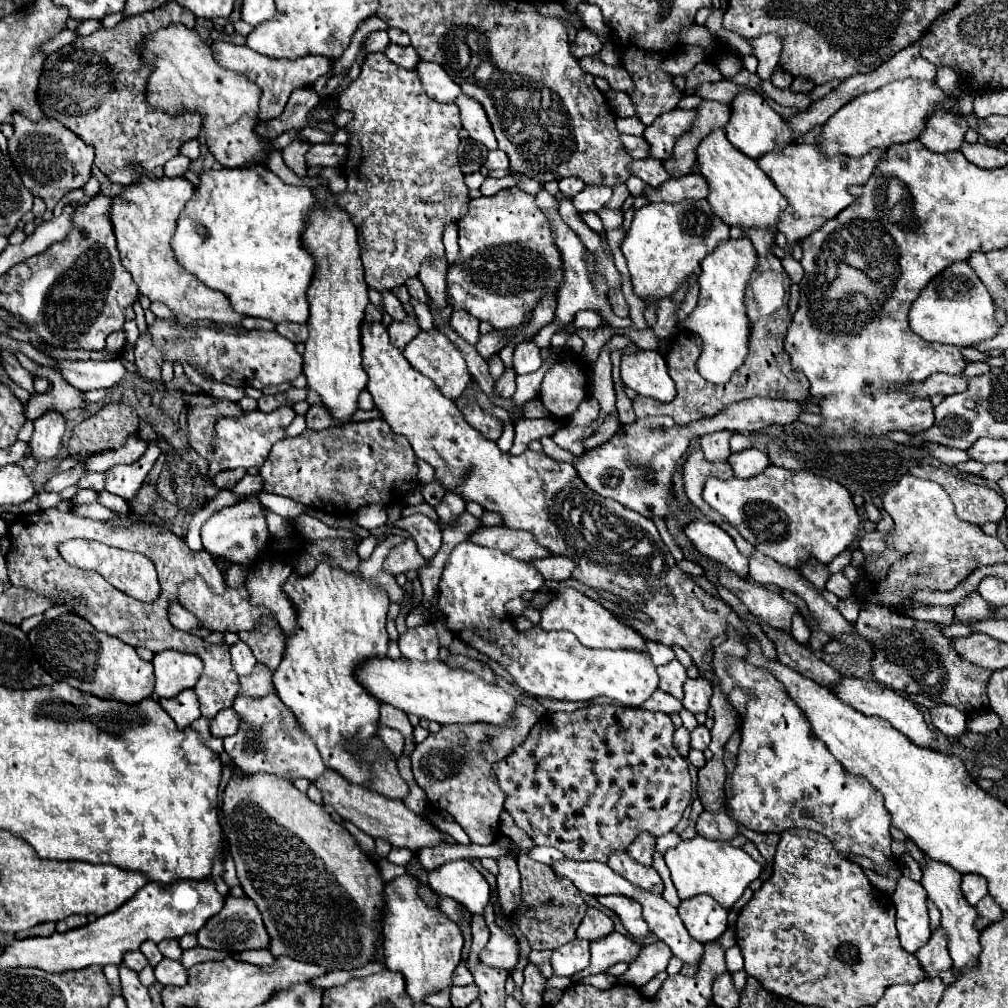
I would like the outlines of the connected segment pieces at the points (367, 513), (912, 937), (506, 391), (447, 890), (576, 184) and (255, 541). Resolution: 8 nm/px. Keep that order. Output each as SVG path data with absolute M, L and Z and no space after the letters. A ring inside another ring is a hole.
M370 504L370 506L364 506L358 510L358 514L354 514L354 522L366 530L374 530L374 528L382 528L386 526L388 518L386 518L386 510L384 506L376 506L376 504Z
M898 878L896 892L892 896L898 920L896 928L900 932L900 944L908 952L916 952L930 940L930 918L926 908L926 890L920 882L910 878Z
M506 368L500 380L496 382L496 394L510 398L516 392L516 372L514 368Z
M452 860L428 872L428 884L436 894L460 902L472 916L482 916L490 902L488 882L468 860Z
M562 178L560 180L560 192L564 192L566 196L576 196L586 184L580 178Z
M250 496L246 500L242 500L240 504L234 506L226 506L218 512L214 512L208 522L204 522L202 526L202 544L204 550L208 550L212 556L222 556L226 560L230 560L232 564L252 564L256 562L268 548L270 536L268 536L268 526L266 526L266 518L264 518L264 508L262 504Z

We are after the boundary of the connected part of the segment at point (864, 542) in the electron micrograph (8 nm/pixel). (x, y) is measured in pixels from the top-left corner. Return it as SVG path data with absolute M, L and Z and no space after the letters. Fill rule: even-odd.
M874 530L874 532L864 532L864 536L860 538L860 550L864 554L874 554L874 552L882 552L886 548L884 542L884 534Z

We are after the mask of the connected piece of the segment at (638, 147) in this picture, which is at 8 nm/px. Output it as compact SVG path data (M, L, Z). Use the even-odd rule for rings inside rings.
M622 134L620 140L630 150L632 158L648 158L650 156L650 144L646 142L644 136L626 136L626 134Z

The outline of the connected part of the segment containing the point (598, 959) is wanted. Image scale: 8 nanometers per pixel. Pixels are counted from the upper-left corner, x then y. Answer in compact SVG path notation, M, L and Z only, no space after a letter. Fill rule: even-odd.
M610 932L600 940L592 940L590 952L592 952L590 966L584 972L574 974L573 982L587 977L588 974L602 974L616 962L632 962L640 952L640 944L636 944L632 938L626 938L618 932Z

